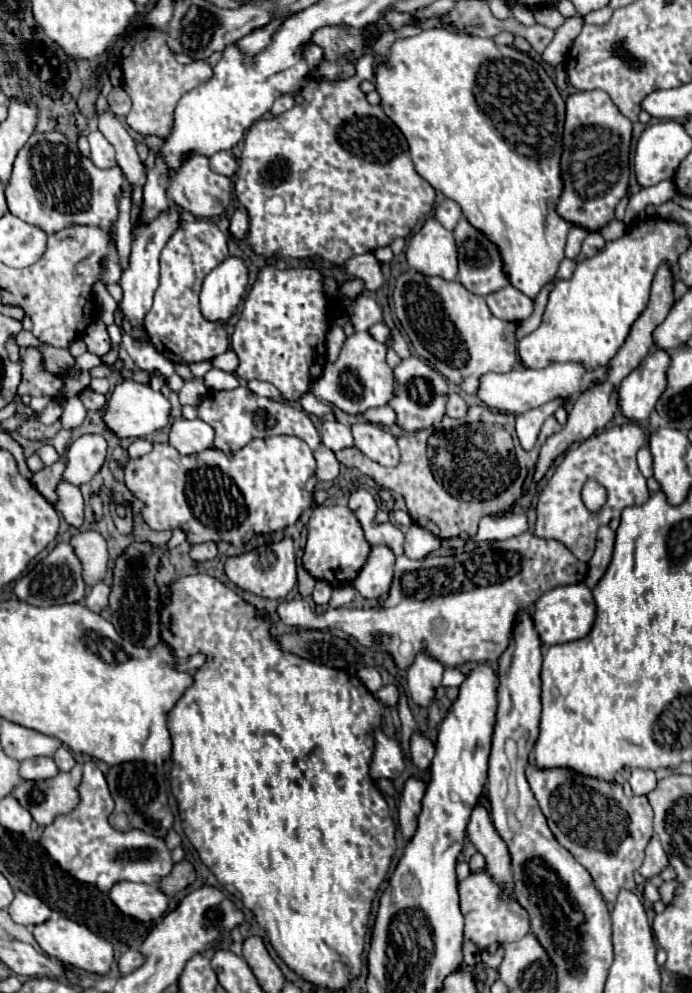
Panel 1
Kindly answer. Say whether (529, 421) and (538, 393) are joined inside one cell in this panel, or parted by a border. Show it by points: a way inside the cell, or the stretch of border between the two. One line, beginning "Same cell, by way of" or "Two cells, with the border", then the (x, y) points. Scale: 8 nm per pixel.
Two cells, with the border (516, 415), (539, 408), (557, 397), (564, 397), (568, 400)

